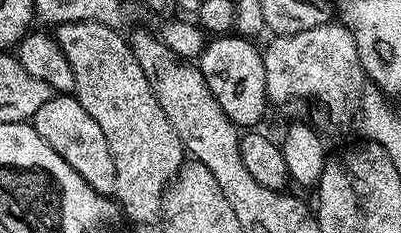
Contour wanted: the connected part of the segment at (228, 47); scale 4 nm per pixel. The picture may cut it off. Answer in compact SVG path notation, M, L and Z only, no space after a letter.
M217 35L206 40L201 51L199 68L207 87L211 87L211 95L215 95L215 103L223 107L227 119L231 119L238 127L257 127L265 117L265 105L269 101L267 95L267 79L263 67L263 53L256 49L250 38L240 35Z

